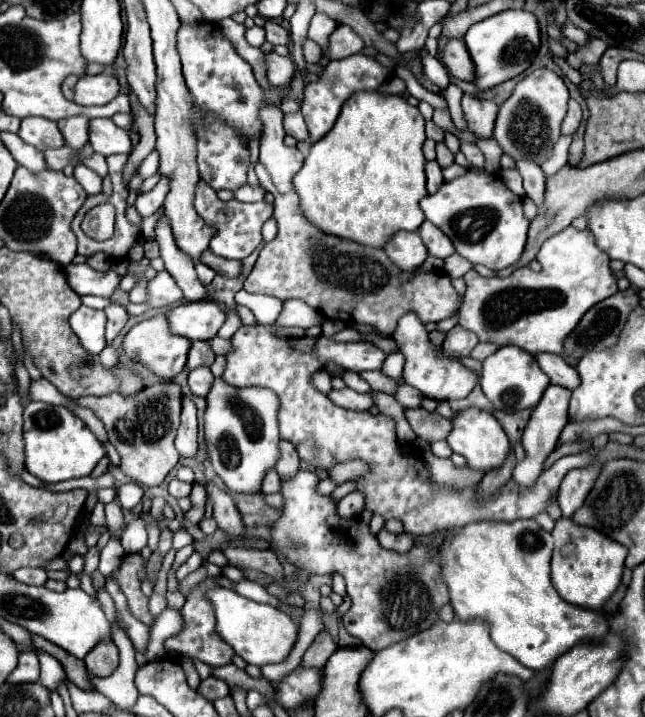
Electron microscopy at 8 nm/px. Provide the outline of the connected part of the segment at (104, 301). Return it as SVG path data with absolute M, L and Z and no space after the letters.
M81 296L81 302L83 306L89 306L89 308L97 308L97 310L103 310L107 308L111 302L111 298L103 298L99 296Z

